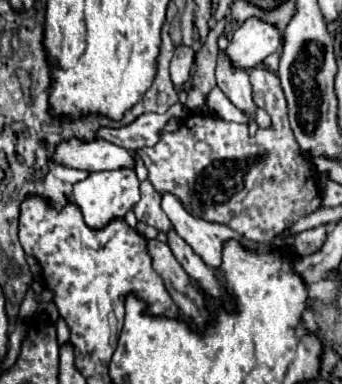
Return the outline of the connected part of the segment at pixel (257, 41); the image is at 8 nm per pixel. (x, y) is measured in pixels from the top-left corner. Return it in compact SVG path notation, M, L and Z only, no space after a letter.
M249 18L235 30L229 46L225 48L225 56L237 70L251 70L263 64L269 54L279 52L279 48L277 28L263 20Z

